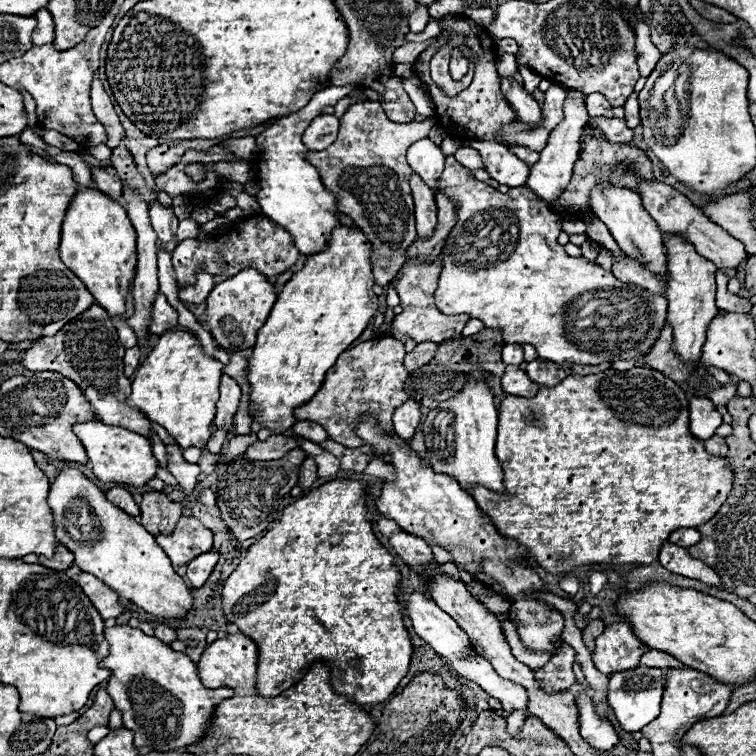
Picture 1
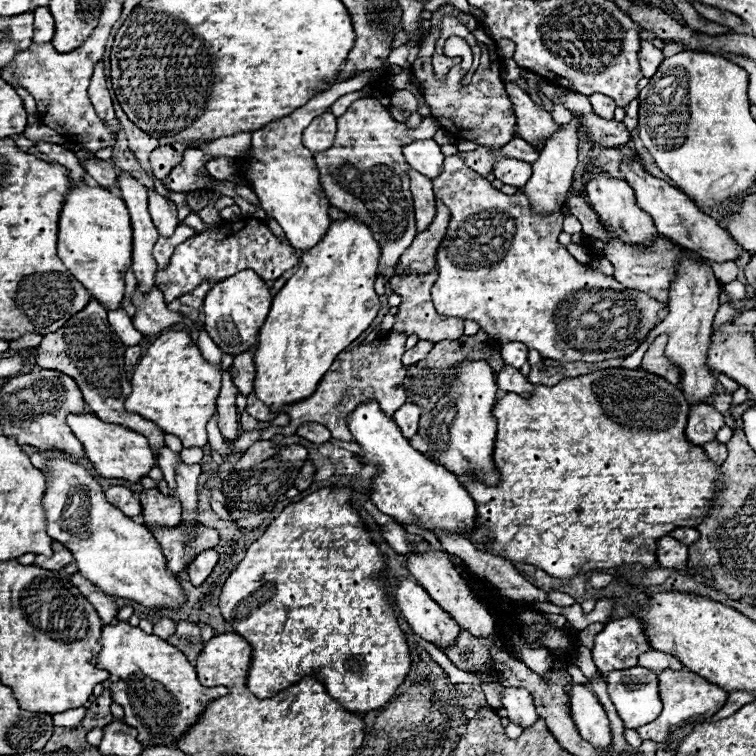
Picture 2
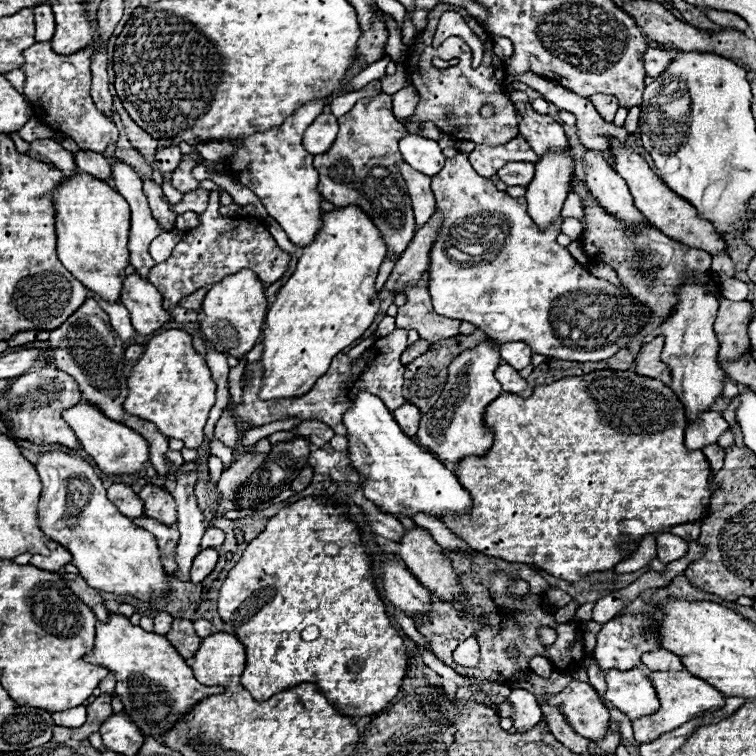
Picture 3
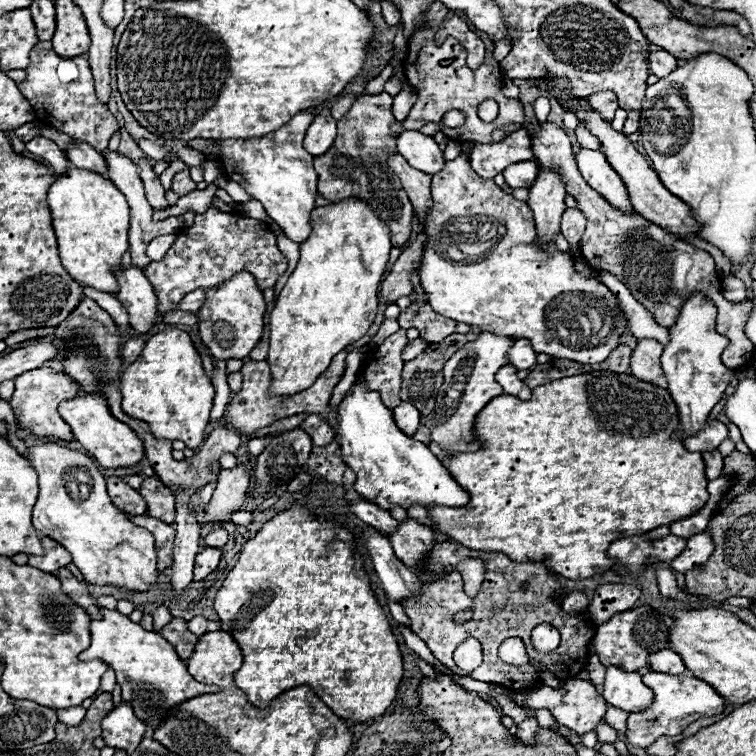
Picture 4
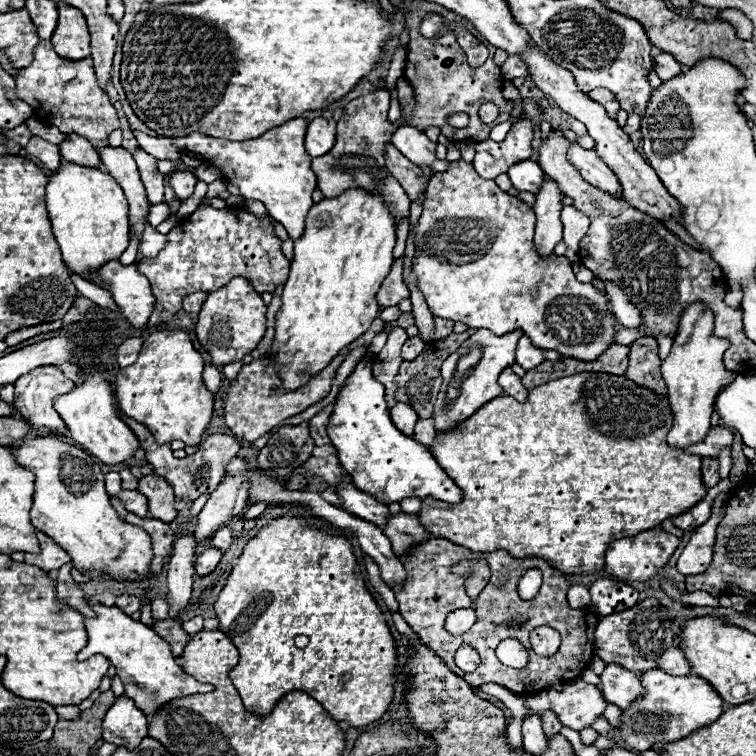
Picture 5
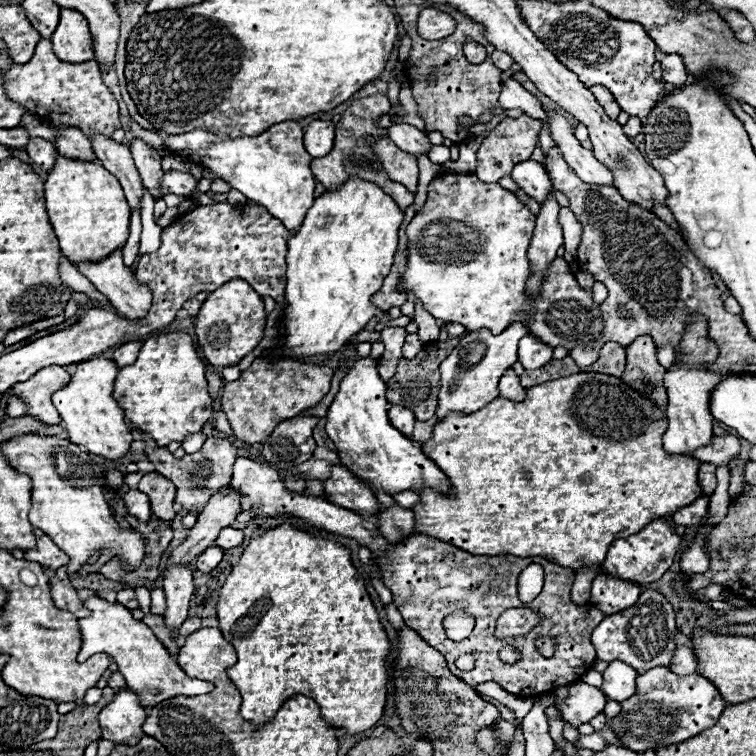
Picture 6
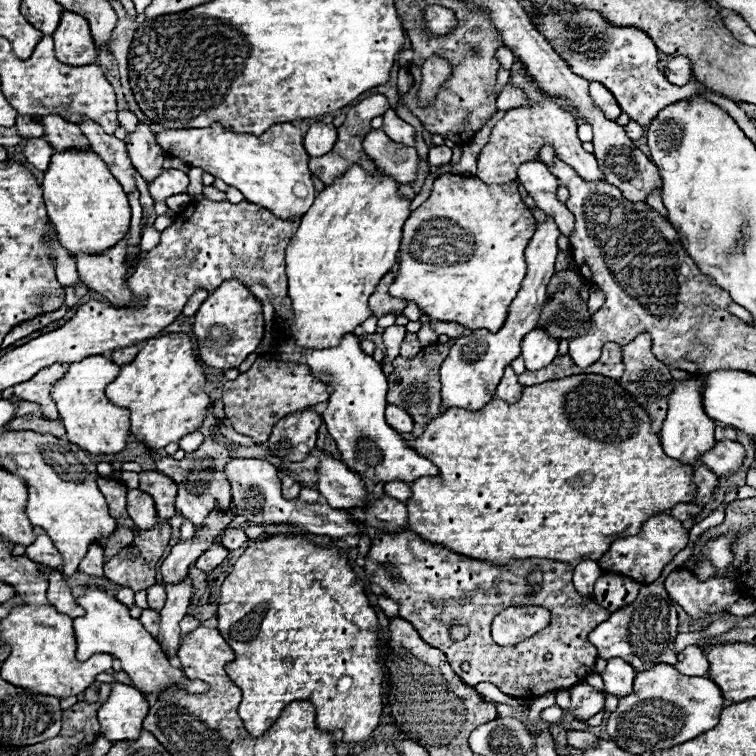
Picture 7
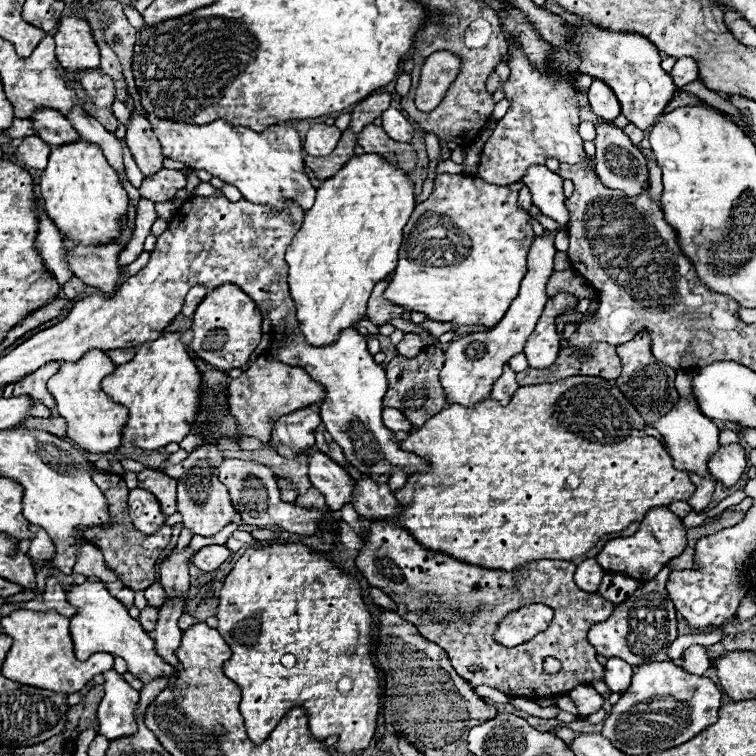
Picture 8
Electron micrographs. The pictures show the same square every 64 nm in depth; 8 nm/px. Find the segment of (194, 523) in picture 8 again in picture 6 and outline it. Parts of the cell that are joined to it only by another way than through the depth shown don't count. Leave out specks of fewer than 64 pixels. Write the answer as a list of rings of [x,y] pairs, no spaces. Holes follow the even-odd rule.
[[[136,430],[136,432],[140,440],[146,444],[146,458],[156,466],[156,472],[176,484],[176,502],[180,502],[184,512],[188,512],[194,506],[202,510],[202,506],[210,500],[212,492],[218,492],[220,488],[230,484],[230,470],[232,470],[232,464],[236,460],[236,450],[238,450],[234,440],[210,436],[206,438],[204,446],[196,454],[186,454],[186,458],[178,460],[168,452],[166,446],[162,448],[156,446],[152,436],[146,436],[142,430]]]

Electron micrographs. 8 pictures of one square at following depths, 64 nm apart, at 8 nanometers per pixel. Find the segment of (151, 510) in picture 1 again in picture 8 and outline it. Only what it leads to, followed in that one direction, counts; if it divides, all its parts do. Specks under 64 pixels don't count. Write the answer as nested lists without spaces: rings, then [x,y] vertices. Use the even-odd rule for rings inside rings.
[[[142,470],[138,472],[138,488],[148,490],[160,502],[162,514],[170,516],[176,512],[176,480],[164,476],[160,470]]]

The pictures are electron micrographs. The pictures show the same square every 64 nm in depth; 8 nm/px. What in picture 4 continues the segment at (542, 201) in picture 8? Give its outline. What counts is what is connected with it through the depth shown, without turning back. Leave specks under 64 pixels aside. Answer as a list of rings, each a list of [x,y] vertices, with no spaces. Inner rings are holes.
[[[534,160],[516,162],[516,164],[510,164],[508,168],[504,168],[502,174],[510,188],[530,188],[538,176],[538,164]],[[566,210],[562,214],[560,232],[570,242],[570,248],[576,248],[578,246],[582,234],[584,234],[584,228],[586,228],[586,216],[580,210]]]

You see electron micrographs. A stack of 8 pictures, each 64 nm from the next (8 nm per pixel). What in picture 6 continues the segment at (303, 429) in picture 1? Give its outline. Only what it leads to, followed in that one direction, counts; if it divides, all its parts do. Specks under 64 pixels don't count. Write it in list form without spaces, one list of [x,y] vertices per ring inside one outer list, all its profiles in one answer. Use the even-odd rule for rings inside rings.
[[[324,418],[318,420],[318,424],[316,424],[316,428],[314,428],[314,440],[316,440],[318,446],[328,446],[330,450],[334,450],[332,440],[328,440],[328,436],[326,436],[326,432],[324,432],[324,422],[326,422]]]

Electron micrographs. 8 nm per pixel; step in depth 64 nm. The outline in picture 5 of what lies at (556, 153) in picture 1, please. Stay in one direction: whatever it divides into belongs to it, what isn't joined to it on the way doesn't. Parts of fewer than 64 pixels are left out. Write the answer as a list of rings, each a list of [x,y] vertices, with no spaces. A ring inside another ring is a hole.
[[[544,178],[540,190],[536,192],[534,212],[536,212],[536,236],[534,236],[534,250],[538,256],[546,258],[554,252],[554,246],[562,240],[562,190],[552,178]]]

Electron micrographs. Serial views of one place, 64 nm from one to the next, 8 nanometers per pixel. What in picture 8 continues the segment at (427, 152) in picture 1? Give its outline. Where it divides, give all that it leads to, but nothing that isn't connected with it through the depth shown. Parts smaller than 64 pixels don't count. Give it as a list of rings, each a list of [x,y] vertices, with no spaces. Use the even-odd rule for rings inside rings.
[[[388,108],[382,114],[382,128],[396,142],[412,142],[414,128],[406,120],[406,116],[400,110],[396,110],[396,108]]]

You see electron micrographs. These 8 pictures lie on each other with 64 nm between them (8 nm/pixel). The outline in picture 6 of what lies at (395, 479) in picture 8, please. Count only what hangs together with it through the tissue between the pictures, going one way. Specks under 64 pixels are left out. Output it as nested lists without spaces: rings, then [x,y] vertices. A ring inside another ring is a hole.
[[[410,490],[399,492],[398,494],[395,494],[393,498],[400,506],[410,510],[412,510],[413,507],[419,502],[419,495]]]

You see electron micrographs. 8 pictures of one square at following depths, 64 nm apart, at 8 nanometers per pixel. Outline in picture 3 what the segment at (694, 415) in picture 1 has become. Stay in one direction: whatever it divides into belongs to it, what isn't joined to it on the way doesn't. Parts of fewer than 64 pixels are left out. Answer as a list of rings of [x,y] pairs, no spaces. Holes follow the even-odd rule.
[[[704,410],[696,420],[686,428],[686,446],[690,450],[702,450],[708,444],[716,444],[718,436],[728,430],[726,420],[720,412]]]

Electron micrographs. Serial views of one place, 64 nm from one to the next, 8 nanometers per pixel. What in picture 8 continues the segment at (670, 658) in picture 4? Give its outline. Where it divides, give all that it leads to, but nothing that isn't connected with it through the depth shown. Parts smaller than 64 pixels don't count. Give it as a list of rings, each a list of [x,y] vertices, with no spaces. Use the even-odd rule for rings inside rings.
[[[694,644],[690,646],[684,654],[682,654],[682,666],[686,672],[690,674],[698,674],[698,676],[704,676],[710,668],[710,658],[706,654],[706,648],[700,646],[700,644]]]

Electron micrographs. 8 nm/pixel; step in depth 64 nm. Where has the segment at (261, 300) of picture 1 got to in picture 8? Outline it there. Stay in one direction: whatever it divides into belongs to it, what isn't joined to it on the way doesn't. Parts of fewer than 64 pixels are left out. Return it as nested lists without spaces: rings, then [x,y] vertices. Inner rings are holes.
[[[222,284],[208,292],[208,296],[200,302],[200,306],[194,312],[192,320],[192,342],[190,348],[196,352],[200,360],[206,364],[218,368],[218,370],[232,370],[240,368],[248,362],[250,354],[256,350],[262,338],[262,314],[252,298],[248,298],[246,292],[240,290],[240,286],[234,284]]]

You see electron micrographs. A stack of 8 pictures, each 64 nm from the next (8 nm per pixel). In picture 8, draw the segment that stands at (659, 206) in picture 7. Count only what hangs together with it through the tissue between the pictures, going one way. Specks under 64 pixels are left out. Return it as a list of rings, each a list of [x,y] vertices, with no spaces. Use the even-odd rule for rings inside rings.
[[[648,160],[650,168],[650,198],[660,204],[660,192],[662,192],[662,172],[654,160]]]

